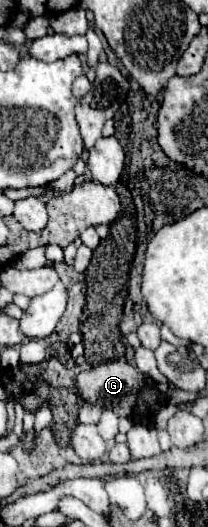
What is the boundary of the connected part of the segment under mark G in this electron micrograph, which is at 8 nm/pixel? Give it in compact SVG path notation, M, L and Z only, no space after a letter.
M125 360L105 362L81 372L77 390L89 404L99 404L117 416L129 416L139 392L139 370Z

